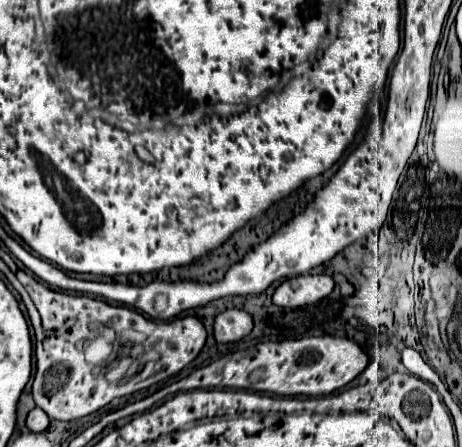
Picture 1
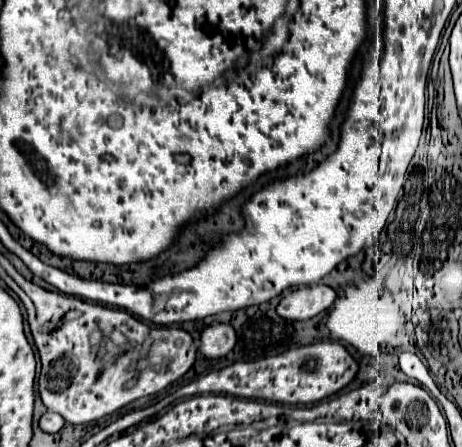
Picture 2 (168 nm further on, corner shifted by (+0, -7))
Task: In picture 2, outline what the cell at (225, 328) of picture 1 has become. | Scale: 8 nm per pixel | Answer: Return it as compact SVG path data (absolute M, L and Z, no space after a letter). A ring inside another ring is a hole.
M213 323L201 333L201 353L205 357L225 357L237 343L237 333L229 323Z

